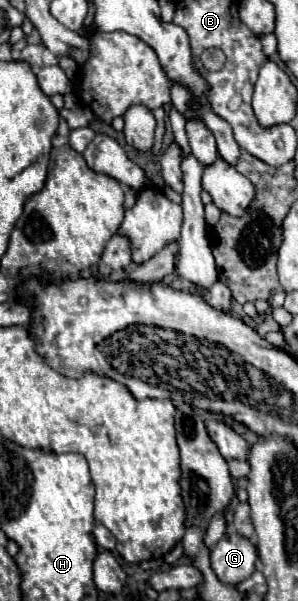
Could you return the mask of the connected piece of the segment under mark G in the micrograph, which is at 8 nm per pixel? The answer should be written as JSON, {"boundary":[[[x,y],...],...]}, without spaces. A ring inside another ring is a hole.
{"boundary":[[[227,532],[211,550],[211,566],[223,584],[239,584],[255,572],[255,544],[237,532]]]}

